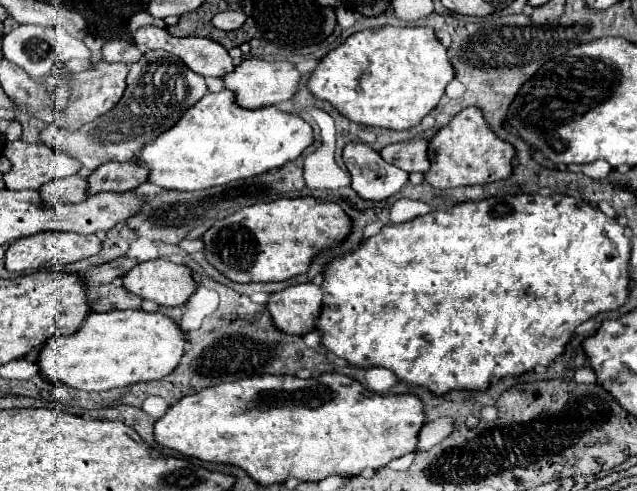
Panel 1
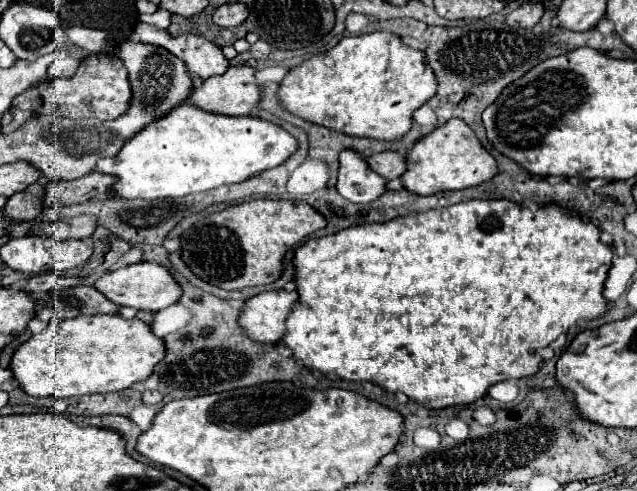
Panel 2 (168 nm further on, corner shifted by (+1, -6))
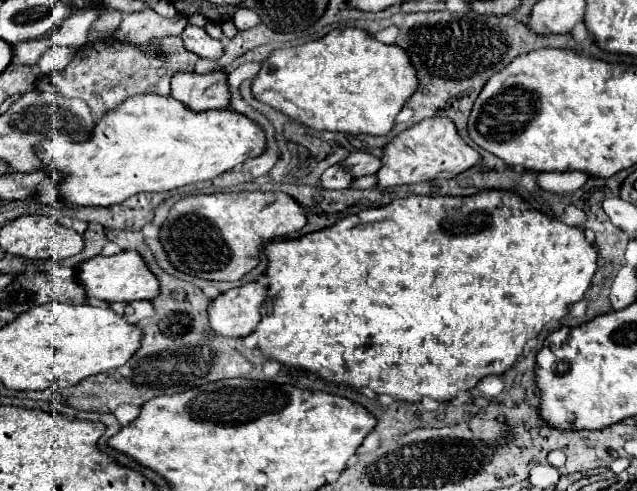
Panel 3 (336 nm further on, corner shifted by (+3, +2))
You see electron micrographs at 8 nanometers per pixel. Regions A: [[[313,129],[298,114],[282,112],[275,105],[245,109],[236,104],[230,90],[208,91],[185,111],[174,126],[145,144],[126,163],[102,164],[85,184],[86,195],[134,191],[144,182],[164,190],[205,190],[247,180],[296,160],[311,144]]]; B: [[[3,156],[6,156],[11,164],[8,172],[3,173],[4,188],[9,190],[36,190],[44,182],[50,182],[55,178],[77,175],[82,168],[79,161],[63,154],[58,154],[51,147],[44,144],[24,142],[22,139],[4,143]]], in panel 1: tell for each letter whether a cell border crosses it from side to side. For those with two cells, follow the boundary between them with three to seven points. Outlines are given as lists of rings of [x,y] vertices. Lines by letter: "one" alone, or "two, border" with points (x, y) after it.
A: two, border (130, 161), (140, 164), (147, 171), (147, 181)
B: one

